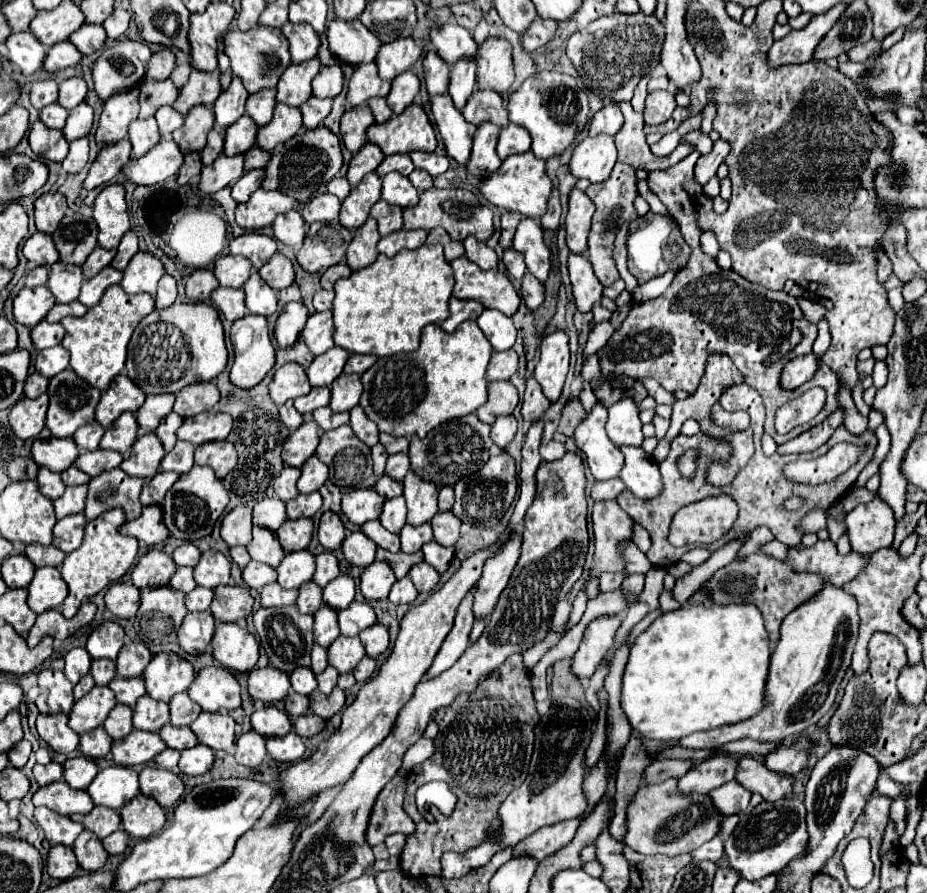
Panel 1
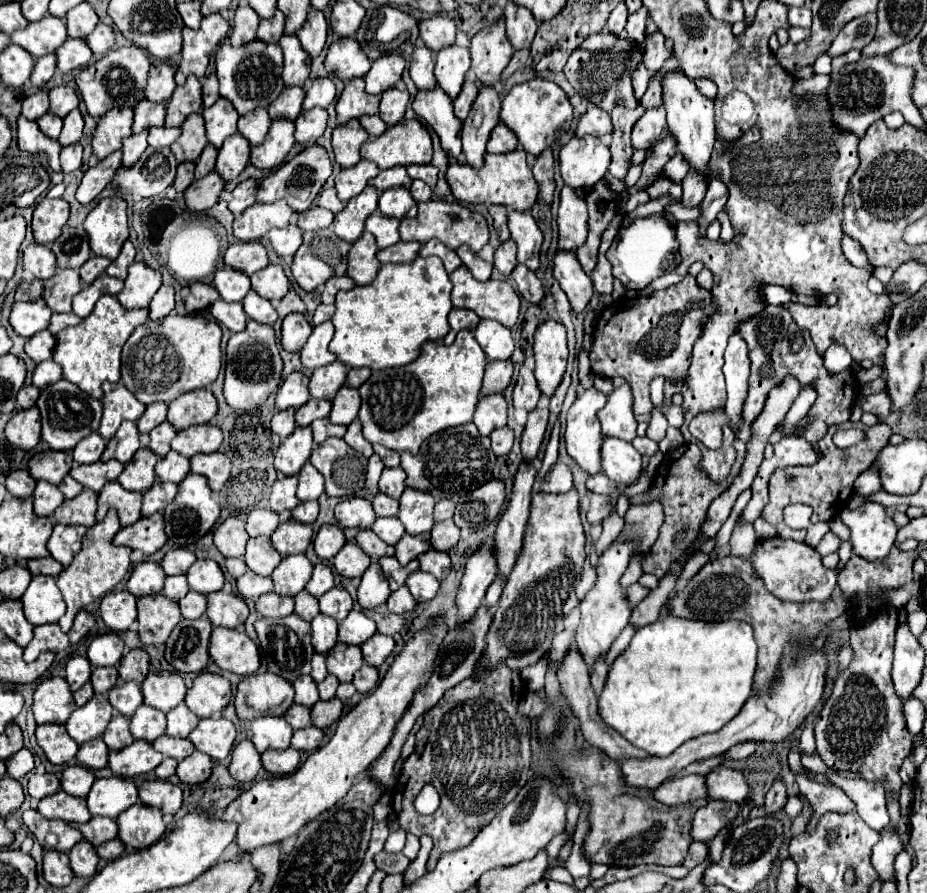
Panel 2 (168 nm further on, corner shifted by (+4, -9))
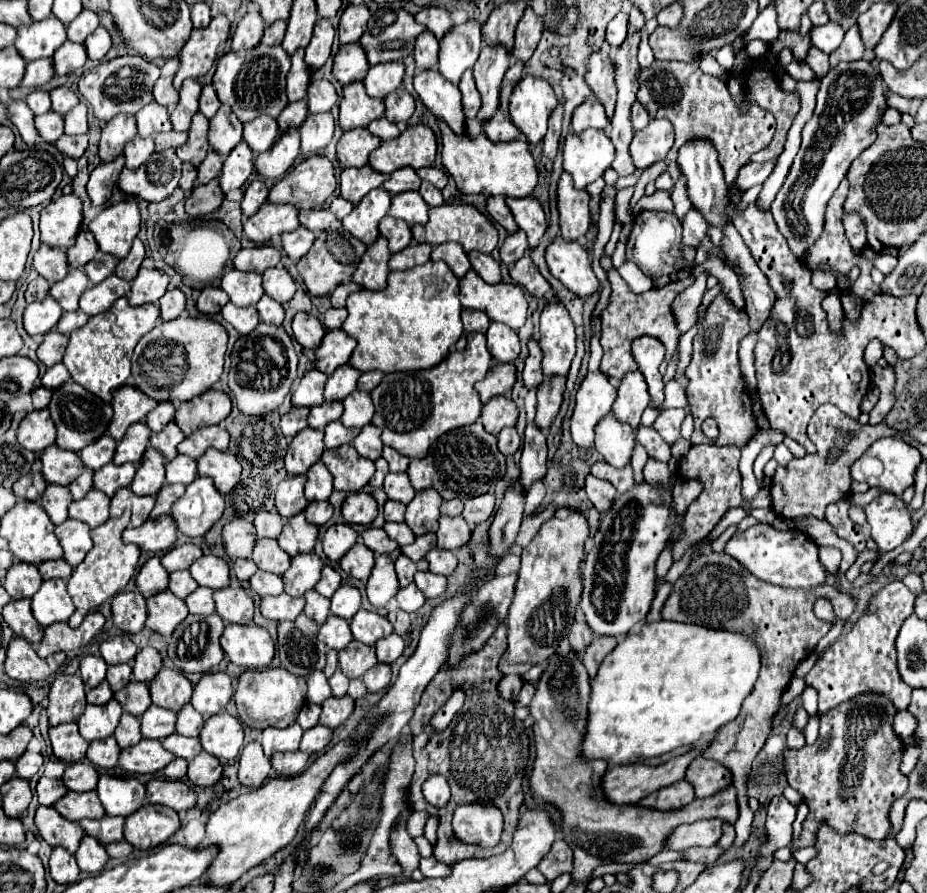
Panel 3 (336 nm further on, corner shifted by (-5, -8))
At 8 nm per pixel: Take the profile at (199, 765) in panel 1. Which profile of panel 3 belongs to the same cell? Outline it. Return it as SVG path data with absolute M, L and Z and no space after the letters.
M201 751L195 759L189 761L189 771L187 771L187 777L193 785L199 785L199 787L209 787L209 785L215 785L219 779L221 779L221 761L205 751Z

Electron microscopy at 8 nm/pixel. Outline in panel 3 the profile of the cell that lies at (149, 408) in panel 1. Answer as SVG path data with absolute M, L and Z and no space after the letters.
M163 401L153 411L149 411L149 415L145 417L145 423L153 433L159 433L169 421L173 421L173 417L175 417L175 405L169 401Z

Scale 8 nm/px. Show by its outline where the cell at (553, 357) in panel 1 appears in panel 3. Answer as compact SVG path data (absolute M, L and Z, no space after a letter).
M547 301L541 313L541 339L539 345L543 349L543 373L551 375L567 375L571 359L575 357L575 325L561 301Z

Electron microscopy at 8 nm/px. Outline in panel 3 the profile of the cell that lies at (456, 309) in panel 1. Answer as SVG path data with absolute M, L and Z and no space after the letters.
M465 309L465 311L461 313L461 319L463 319L465 331L463 331L463 337L457 341L457 349L463 349L463 347L465 347L465 337L467 337L469 333L473 333L473 331L485 333L487 327L489 327L489 323L491 323L491 319L489 319L485 313L481 313L481 311L471 311L471 309Z

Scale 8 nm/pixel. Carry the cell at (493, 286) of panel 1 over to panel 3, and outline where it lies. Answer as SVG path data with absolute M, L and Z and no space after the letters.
M473 269L461 279L461 305L463 305L463 309L479 309L479 311L487 313L491 321L505 323L515 331L519 327L523 327L523 323L527 319L527 299L525 299L525 293L515 283L489 285Z

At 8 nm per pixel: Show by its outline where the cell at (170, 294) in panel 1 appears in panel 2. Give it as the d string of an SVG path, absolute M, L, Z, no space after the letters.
M162 286L154 294L148 310L150 310L150 320L158 320L158 318L168 316L174 310L174 288L172 286Z

